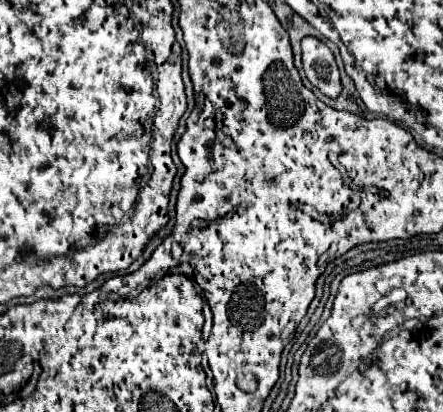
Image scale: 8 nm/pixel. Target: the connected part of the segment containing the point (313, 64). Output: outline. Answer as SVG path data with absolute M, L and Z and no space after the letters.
M305 37L301 41L301 49L303 49L303 69L311 85L315 85L323 95L337 99L343 87L335 57L329 51L329 47L315 37Z

